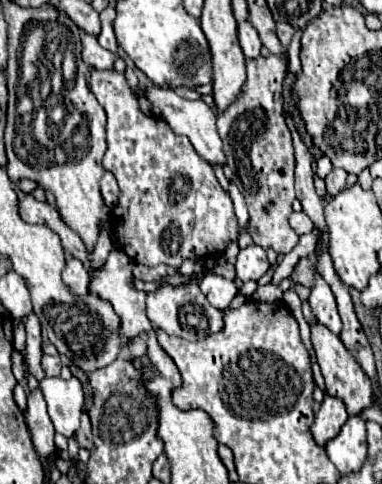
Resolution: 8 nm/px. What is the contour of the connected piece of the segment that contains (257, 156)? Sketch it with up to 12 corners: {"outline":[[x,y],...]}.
{"outline":[[284,55],[246,61],[218,133],[262,249],[290,253]]}

